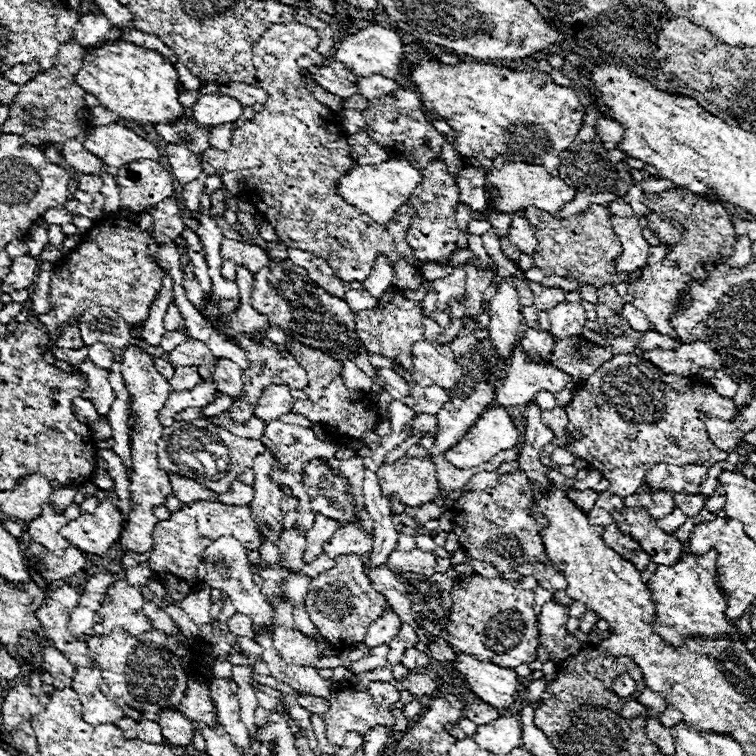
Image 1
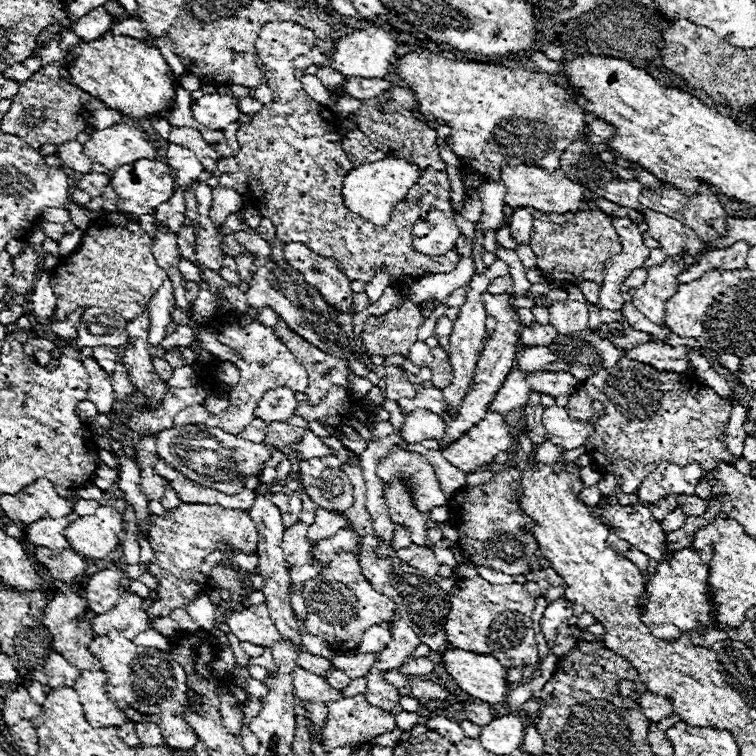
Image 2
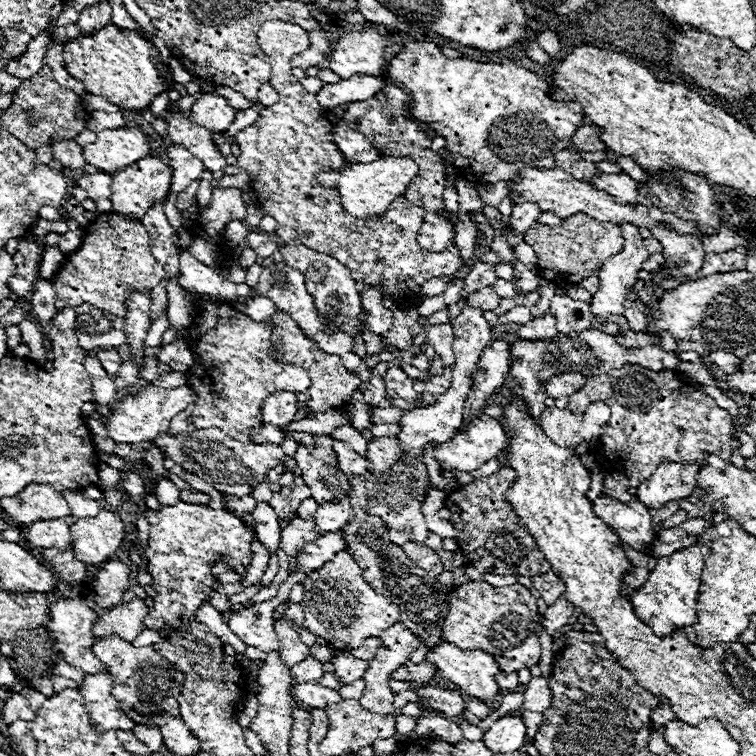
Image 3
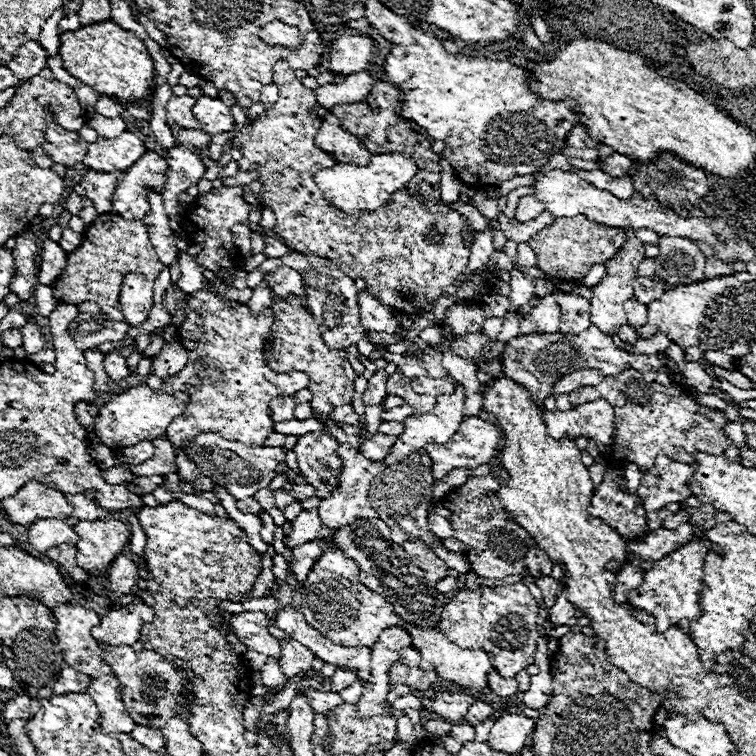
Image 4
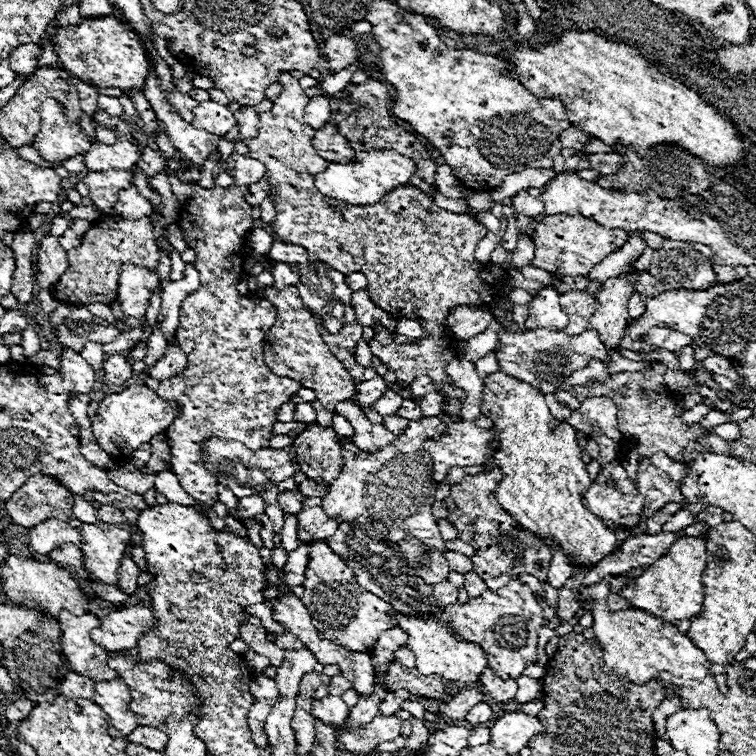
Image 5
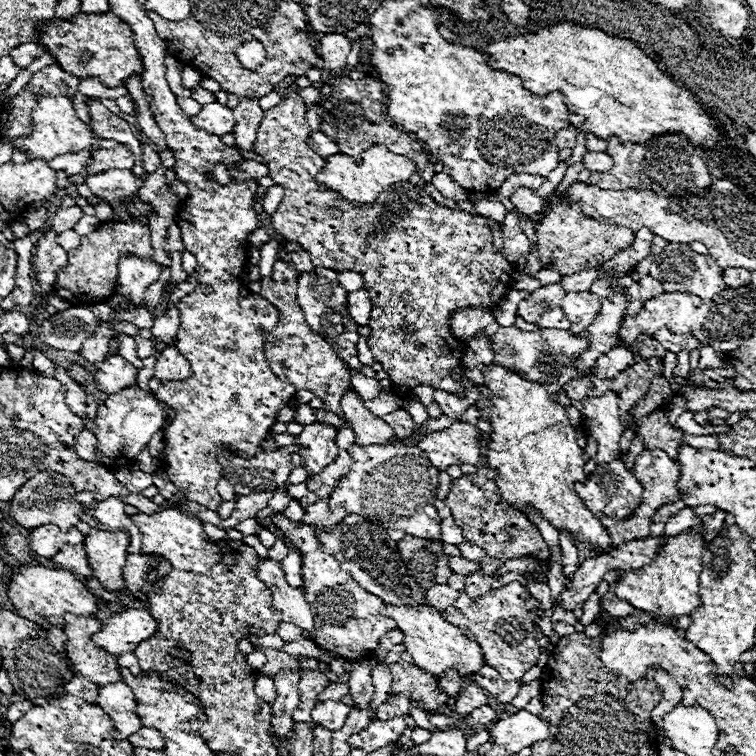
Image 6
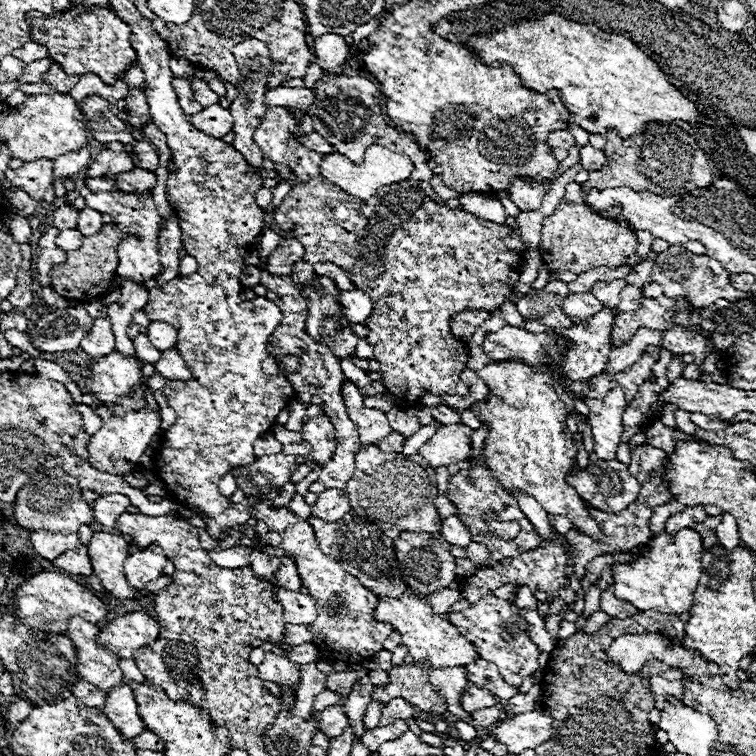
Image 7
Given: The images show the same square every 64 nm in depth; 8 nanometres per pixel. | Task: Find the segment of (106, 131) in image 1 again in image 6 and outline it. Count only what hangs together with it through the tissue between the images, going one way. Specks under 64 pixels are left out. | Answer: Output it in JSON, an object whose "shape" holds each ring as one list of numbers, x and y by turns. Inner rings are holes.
{"shape":[[118,144,116,148,100,148,90,152,90,164,88,164,88,174,98,174,106,172,110,168,120,168,120,170,130,170,134,166,134,154,128,150,126,144]]}

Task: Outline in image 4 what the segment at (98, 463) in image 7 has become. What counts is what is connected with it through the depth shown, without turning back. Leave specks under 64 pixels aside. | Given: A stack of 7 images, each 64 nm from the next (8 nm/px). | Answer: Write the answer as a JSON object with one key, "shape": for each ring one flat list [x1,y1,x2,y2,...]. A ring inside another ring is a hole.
{"shape":[[136,386,126,390,124,394,110,396,102,406,98,416,94,418,94,428,98,438,112,450,134,446,142,440,154,440,162,436,168,428,168,424,184,412,188,404,186,392,174,392,164,394,162,390,154,390,150,386]]}

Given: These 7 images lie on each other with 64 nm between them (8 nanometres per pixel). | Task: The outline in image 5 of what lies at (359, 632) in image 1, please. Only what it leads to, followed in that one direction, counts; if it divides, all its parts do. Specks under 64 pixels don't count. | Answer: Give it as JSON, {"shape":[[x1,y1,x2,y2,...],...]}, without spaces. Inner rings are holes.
{"shape":[[312,542,312,558,306,568,306,580,304,580,304,590,312,592,310,596,302,596,302,604,308,608,312,616,312,624,318,630,320,638,332,640,338,646,344,646,346,650,354,652,366,652,372,650,378,636,388,630,398,626,394,616,388,616,388,610,392,606,378,598,376,594,364,590,358,586,356,576,352,568,338,556,334,554,324,542]]}

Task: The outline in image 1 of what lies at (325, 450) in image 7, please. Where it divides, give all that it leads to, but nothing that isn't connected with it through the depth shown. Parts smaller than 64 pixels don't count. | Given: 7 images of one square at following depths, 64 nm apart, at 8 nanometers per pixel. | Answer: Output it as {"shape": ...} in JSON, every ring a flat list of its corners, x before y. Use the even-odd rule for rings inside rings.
{"shape":[[312,460,304,466,302,482,308,496,312,498,314,514,324,514,340,524,356,520,352,486,342,472]]}

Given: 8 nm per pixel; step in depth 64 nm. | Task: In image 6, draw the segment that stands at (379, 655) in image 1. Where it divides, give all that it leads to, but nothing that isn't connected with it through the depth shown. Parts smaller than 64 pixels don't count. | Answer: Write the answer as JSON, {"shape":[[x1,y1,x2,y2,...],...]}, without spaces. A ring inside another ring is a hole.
{"shape":[[340,682,338,684,328,684,326,690,318,696,318,702,320,700,340,700,344,694,348,694,348,690,350,690,348,684,340,684]]}

